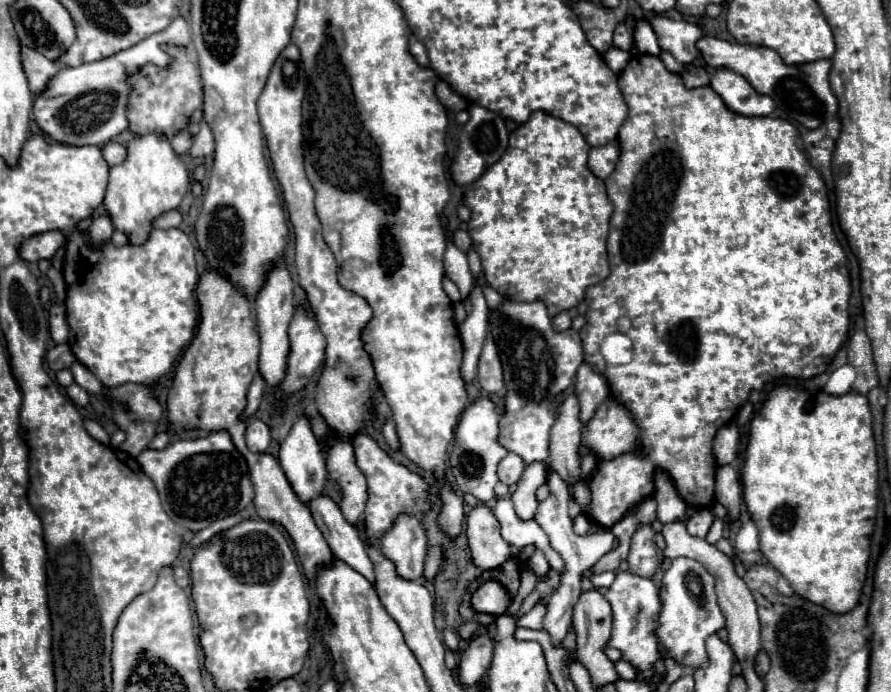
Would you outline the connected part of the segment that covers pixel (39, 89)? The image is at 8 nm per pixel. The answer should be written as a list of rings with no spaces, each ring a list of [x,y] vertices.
[[[23,47],[21,57],[23,57],[23,69],[27,73],[29,87],[31,87],[33,95],[43,93],[45,85],[59,71],[59,65],[53,63],[53,61],[49,61],[45,55],[41,55],[41,53],[37,53],[37,51],[29,49],[29,47]]]

